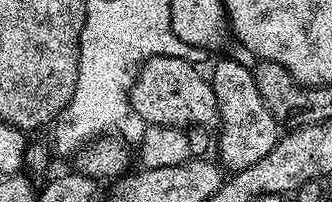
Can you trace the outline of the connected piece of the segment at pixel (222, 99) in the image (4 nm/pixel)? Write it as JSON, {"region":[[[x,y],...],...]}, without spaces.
{"region":[[[227,56],[213,68],[210,81],[220,130],[219,165],[225,171],[235,172],[250,168],[250,164],[258,164],[258,160],[270,153],[278,141],[278,123],[258,93],[253,68],[243,67],[234,57]]]}

